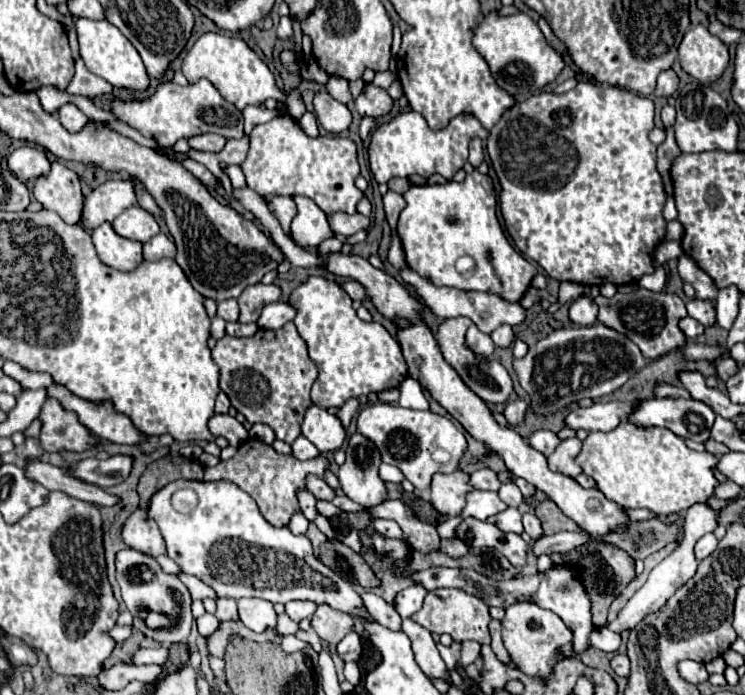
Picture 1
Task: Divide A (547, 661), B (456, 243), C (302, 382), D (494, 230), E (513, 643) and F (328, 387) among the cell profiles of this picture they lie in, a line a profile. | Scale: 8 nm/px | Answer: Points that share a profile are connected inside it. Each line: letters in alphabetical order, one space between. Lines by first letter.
A E
B D
C
F

